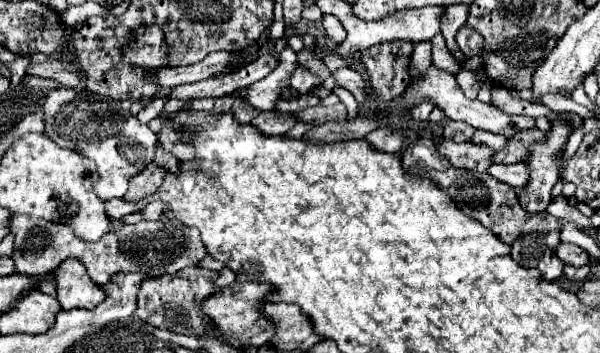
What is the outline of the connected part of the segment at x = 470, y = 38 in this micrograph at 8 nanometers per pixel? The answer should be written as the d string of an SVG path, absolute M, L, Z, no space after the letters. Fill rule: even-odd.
M462 27L456 35L456 43L458 43L458 49L466 55L466 57L474 57L474 55L480 55L482 49L484 49L484 41L480 37L480 33L468 29L468 27Z

